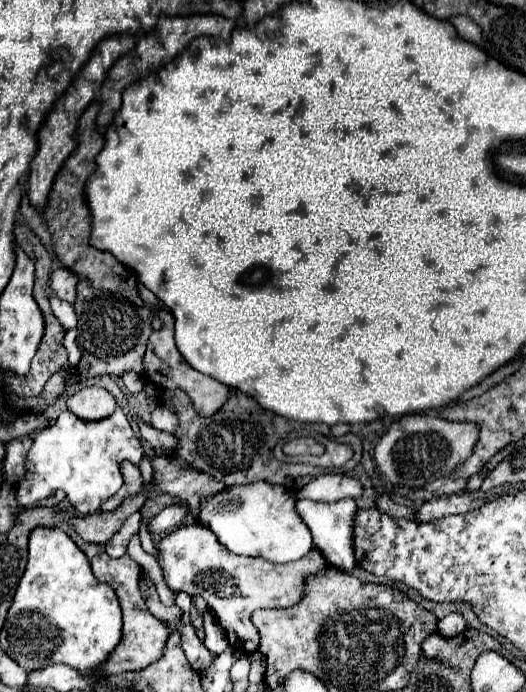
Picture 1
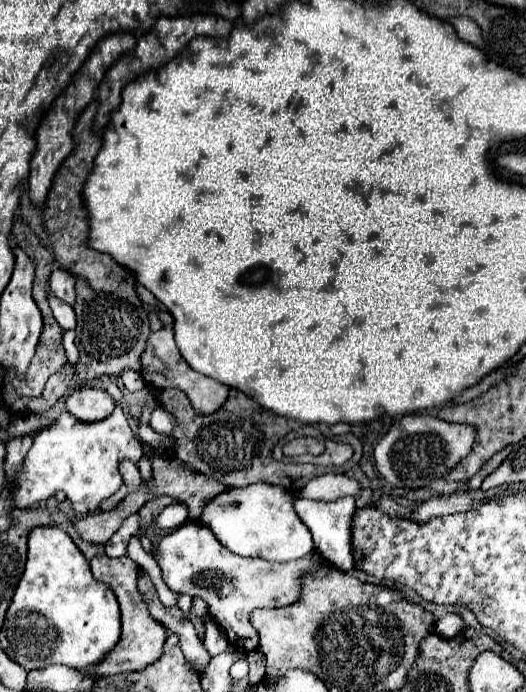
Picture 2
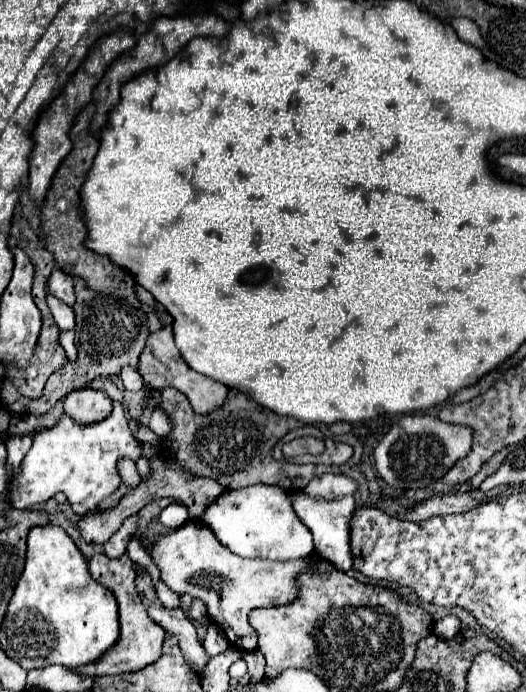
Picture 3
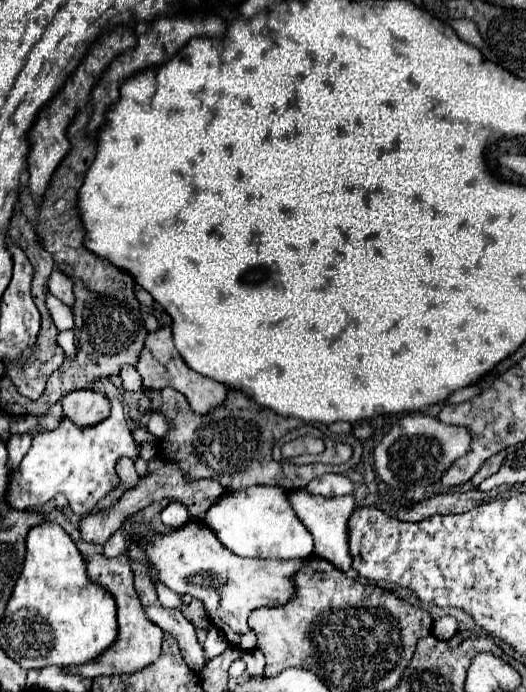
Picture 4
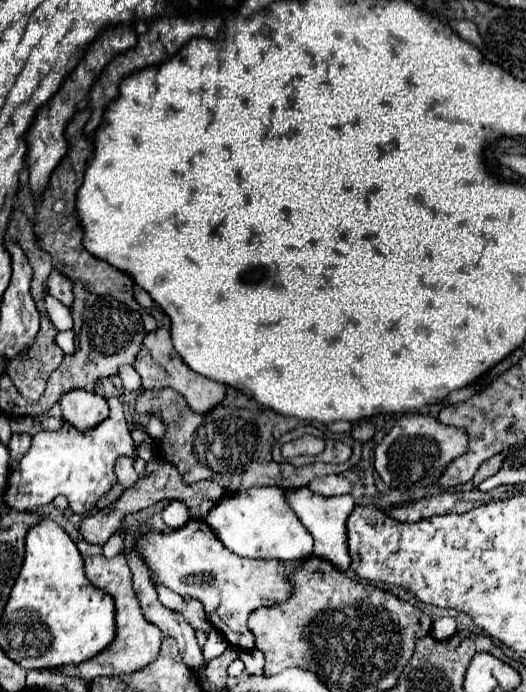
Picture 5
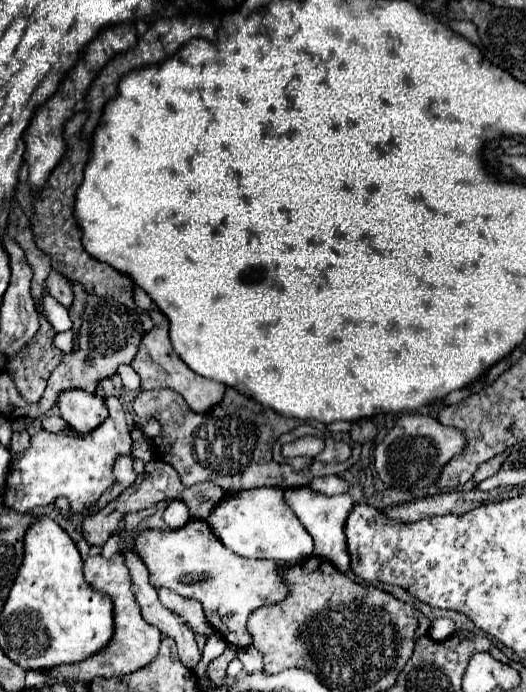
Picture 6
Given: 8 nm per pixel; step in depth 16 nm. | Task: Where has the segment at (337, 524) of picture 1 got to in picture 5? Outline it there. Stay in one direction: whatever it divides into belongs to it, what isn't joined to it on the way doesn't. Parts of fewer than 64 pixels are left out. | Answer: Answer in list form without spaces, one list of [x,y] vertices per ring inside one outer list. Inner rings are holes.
[[[304,488],[286,490],[286,500],[290,508],[296,512],[300,522],[306,526],[306,530],[314,538],[314,554],[330,560],[340,572],[346,572],[350,568],[350,556],[348,556],[348,540],[346,540],[346,520],[350,512],[354,510],[354,498],[350,494],[344,496],[316,496],[312,492],[306,492]]]

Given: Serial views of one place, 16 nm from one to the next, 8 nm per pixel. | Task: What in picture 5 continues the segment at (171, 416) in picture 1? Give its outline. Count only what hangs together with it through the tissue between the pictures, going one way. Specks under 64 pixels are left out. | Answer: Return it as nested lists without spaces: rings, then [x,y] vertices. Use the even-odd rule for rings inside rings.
[[[152,416],[148,424],[143,428],[150,436],[154,438],[160,438],[160,436],[164,436],[164,424],[162,424],[162,420],[160,420],[158,416]]]

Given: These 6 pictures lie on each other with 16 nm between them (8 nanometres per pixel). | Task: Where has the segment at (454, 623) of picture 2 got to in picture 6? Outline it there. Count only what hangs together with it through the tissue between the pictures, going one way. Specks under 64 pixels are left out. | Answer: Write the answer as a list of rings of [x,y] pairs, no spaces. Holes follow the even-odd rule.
[[[442,618],[442,620],[434,620],[430,624],[430,630],[428,630],[428,636],[432,636],[432,640],[446,640],[450,634],[454,632],[454,622],[448,620],[448,618]]]

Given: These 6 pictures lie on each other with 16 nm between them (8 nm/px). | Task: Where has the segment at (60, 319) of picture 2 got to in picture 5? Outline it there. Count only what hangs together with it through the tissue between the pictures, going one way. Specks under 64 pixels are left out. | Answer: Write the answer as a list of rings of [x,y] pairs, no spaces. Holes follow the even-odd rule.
[[[50,294],[44,296],[44,308],[46,308],[46,314],[48,314],[50,322],[54,324],[56,332],[62,332],[62,330],[70,330],[72,328],[70,308],[66,308],[64,304],[60,304],[54,296],[50,296]]]

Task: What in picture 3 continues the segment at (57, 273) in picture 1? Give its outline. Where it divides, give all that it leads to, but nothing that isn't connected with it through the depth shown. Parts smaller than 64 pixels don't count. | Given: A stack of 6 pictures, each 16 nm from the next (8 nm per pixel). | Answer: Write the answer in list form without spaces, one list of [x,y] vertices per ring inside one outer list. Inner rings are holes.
[[[52,270],[52,276],[48,278],[48,290],[52,286],[52,294],[62,300],[64,304],[72,306],[74,304],[74,278],[60,272],[60,270]],[[52,280],[52,284],[50,284]]]

